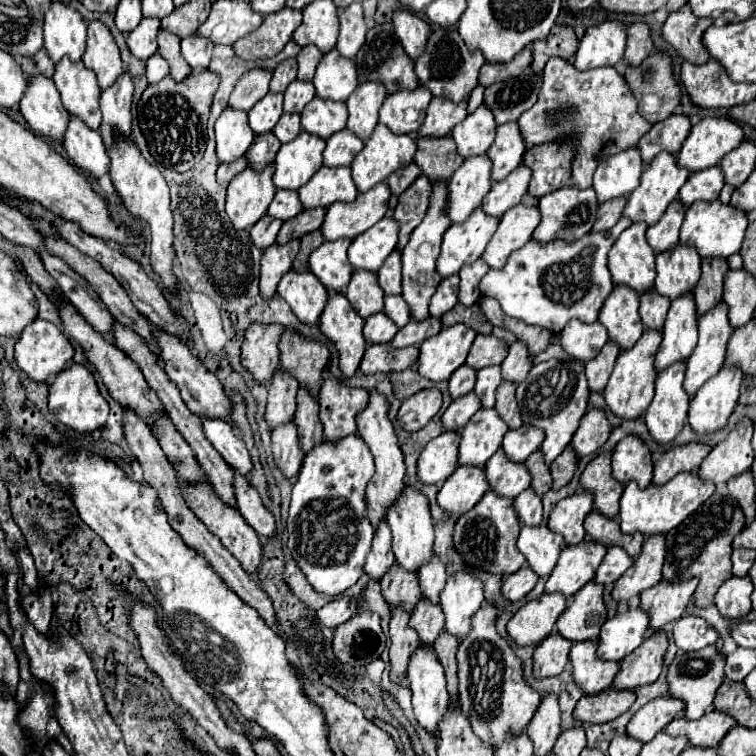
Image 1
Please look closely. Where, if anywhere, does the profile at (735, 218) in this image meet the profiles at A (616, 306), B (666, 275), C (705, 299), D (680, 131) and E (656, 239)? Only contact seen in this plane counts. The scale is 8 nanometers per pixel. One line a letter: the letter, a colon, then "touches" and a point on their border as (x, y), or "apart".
A: apart
B: touches (693, 248)
C: touches (715, 256)
D: apart
E: touches (682, 224)

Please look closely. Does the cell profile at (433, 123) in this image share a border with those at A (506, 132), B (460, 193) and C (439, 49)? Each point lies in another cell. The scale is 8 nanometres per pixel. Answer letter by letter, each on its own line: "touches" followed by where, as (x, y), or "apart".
A: apart
B: apart
C: touches (450, 99)

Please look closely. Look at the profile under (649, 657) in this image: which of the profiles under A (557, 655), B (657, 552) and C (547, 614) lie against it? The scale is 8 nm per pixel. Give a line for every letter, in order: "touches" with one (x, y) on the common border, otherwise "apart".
A: apart
B: apart
C: apart

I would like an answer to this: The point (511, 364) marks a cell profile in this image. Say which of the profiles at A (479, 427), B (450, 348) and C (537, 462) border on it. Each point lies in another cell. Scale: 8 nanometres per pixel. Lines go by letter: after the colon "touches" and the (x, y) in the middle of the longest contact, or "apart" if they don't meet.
A: apart
B: apart
C: apart

